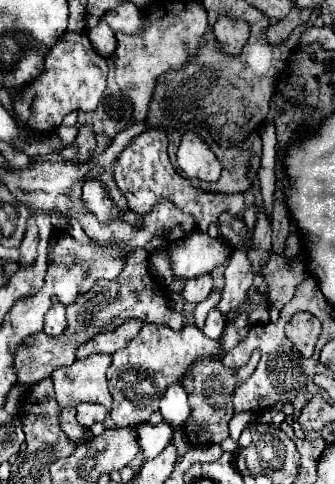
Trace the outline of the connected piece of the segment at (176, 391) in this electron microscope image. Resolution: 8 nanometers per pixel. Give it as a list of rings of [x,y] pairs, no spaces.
[[[169,384],[163,398],[161,398],[161,414],[165,422],[173,424],[175,430],[183,430],[185,420],[189,416],[189,402],[187,392],[181,384]]]

